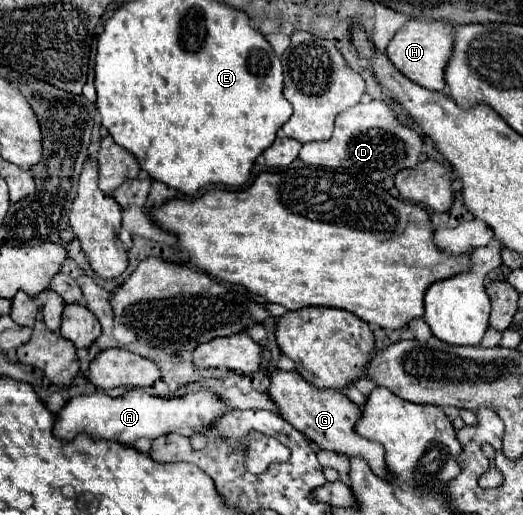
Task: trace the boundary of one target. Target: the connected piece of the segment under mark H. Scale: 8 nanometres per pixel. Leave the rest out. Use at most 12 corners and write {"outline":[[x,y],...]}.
{"outline":[[409,19],[387,57],[421,87],[445,89],[457,23]]}

